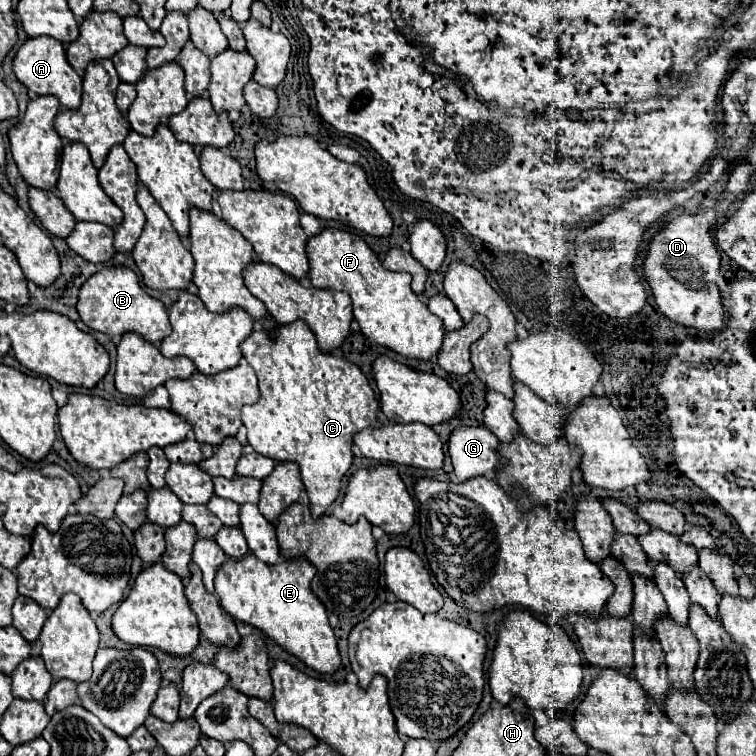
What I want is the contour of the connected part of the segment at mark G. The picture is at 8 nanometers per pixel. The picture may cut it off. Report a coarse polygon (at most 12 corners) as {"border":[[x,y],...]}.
{"border":[[485,425],[453,429],[457,479],[495,471],[499,439]]}

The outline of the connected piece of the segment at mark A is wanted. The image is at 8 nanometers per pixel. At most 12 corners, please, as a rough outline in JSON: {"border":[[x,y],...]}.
{"border":[[53,37],[25,39],[13,71],[33,93],[81,105],[81,77]]}

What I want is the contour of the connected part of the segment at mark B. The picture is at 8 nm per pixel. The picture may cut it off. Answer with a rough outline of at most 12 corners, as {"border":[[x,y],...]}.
{"border":[[105,267],[79,291],[81,321],[151,343],[171,333],[165,305],[129,267]]}

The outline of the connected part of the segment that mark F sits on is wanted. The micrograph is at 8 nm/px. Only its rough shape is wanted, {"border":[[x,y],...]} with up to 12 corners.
{"border":[[359,235],[309,237],[311,283],[345,291],[369,341],[439,353],[443,323]]}

